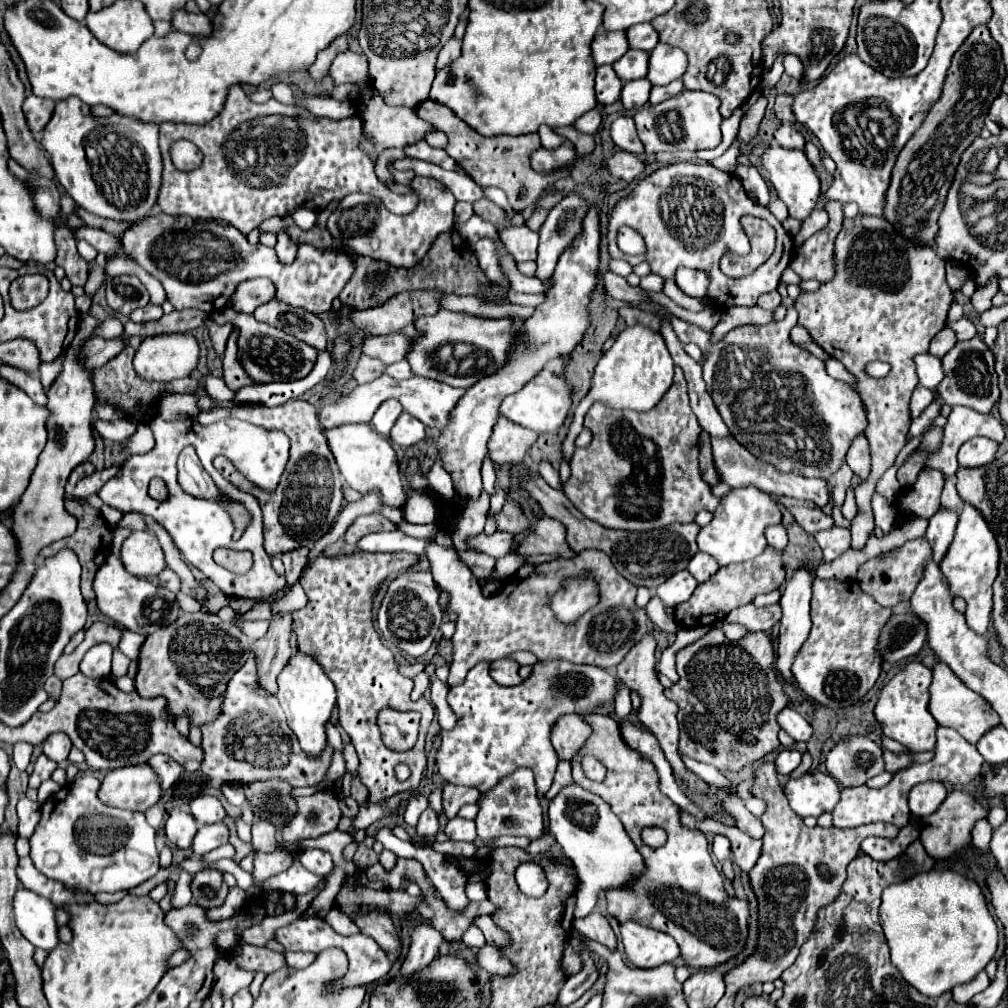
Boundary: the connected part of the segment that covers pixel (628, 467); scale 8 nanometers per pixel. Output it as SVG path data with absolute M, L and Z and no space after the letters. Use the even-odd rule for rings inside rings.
M676 366L674 384L664 394L664 398L648 412L632 410L610 410L604 404L594 404L584 416L584 428L592 432L592 442L588 448L576 448L570 460L572 474L564 482L564 494L570 502L590 520L602 524L604 528L618 530L658 530L674 522L692 522L700 510L714 512L720 498L710 494L710 486L702 480L698 470L698 434L702 428L690 410L688 388L682 370ZM686 416L686 426L680 426L680 418Z

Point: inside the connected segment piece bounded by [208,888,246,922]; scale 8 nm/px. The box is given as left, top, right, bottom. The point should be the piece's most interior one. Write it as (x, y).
(235, 902)

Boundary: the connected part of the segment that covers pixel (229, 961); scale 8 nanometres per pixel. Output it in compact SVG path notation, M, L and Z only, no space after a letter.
M222 954L214 962L214 986L224 994L224 998L232 998L238 990L248 988L254 978L254 972L240 970L230 954Z

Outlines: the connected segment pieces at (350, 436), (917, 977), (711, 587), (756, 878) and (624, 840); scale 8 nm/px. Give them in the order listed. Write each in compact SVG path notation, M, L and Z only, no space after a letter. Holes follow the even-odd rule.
M370 424L338 426L328 430L326 438L342 476L354 490L358 490L360 494L370 494L378 490L382 504L392 508L402 508L406 504L406 490L402 484L396 452L392 444L384 436L380 436Z
M930 870L910 880L892 884L882 894L880 924L884 928L892 964L924 996L940 996L956 984L970 982L994 958L998 948L998 926L988 912L986 898L974 880L950 870Z
M770 546L760 554L758 558L744 562L744 564L730 564L722 566L716 576L712 576L708 582L700 584L692 598L680 606L676 606L676 622L680 628L694 628L694 626L708 626L722 618L726 618L734 608L740 608L744 604L750 604L754 596L766 594L772 590L778 590L784 584L784 566L782 556L778 556Z
M764 762L756 768L750 794L766 802L766 812L762 814L762 854L756 866L748 872L750 886L758 900L760 928L754 954L728 972L760 972L760 982L764 982L764 976L768 976L768 980L776 980L788 966L794 964L800 946L808 940L808 934L812 934L816 926L816 912L832 904L840 894L846 878L846 866L858 856L862 840L868 836L895 838L899 829L886 822L864 824L848 830L840 830L836 826L808 828L804 820L788 806L772 762ZM818 864L826 864L834 878L820 878L816 868Z
M578 784L564 786L558 796L550 800L548 826L554 840L562 846L564 856L574 864L580 878L574 910L576 918L584 918L594 910L600 892L624 886L632 882L636 874L640 874L640 870L644 870L642 856L638 854L612 808L598 794L590 794L590 790L584 790Z

